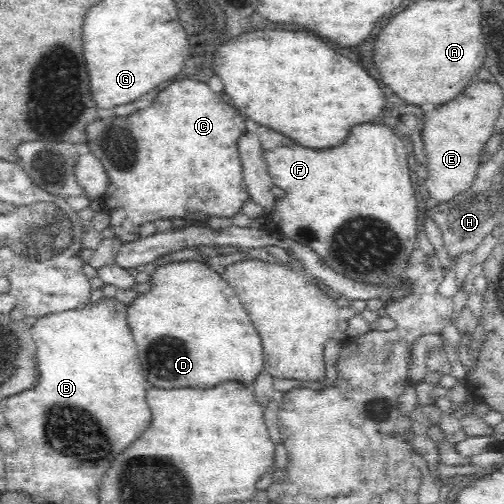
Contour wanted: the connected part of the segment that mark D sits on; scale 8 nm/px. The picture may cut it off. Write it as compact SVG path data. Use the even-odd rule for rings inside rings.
M183 260L158 266L152 271L150 280L152 288L145 294L139 294L131 304L127 306L127 323L129 324L133 340L137 345L137 358L142 374L148 384L162 388L162 390L172 390L172 388L195 388L195 390L208 390L214 388L220 383L227 381L239 382L250 387L258 374L264 373L264 348L262 340L256 327L248 320L248 315L240 299L236 296L232 287L222 279L221 274L211 270L206 264L198 261Z

